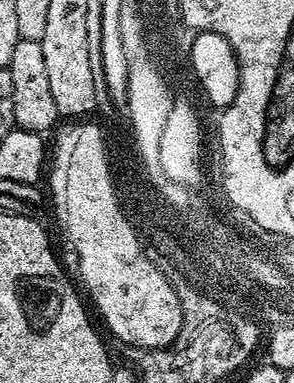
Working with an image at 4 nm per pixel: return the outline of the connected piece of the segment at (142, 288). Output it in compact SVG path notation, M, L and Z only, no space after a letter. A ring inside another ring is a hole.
M78 121L71 131L62 135L58 143L58 152L52 155L50 175L50 195L54 198L54 215L58 218L58 227L66 234L73 250L73 258L82 258L80 266L85 271L81 286L90 294L89 302L98 306L106 327L115 335L119 344L130 344L131 347L166 348L175 342L180 333L182 307L173 291L172 285L149 260L141 244L130 233L126 223L121 222L114 197L110 192L110 182L106 176L105 160L102 157L102 146L108 143L107 136L90 121Z

